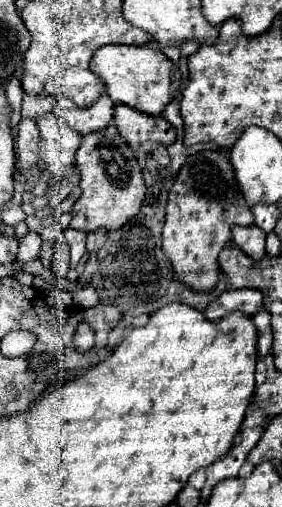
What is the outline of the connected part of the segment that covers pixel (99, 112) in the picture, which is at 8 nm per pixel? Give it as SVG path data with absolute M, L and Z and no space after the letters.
M103 94L87 108L79 108L73 100L63 96L57 96L55 100L55 114L63 116L65 122L79 134L89 134L99 128L105 128L113 120L113 100L107 94Z

